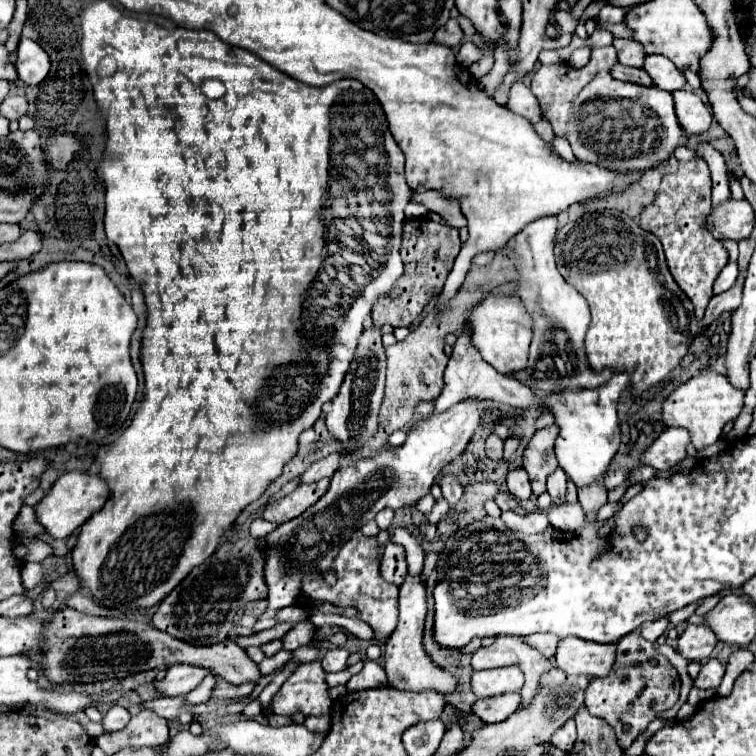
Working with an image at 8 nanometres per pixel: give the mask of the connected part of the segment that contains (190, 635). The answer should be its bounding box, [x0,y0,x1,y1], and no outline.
[152,537,268,645]

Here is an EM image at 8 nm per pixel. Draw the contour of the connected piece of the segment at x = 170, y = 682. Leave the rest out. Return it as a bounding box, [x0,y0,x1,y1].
[154,663,208,697]

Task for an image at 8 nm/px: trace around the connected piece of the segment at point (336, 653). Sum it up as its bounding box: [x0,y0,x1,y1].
[324,647,350,673]

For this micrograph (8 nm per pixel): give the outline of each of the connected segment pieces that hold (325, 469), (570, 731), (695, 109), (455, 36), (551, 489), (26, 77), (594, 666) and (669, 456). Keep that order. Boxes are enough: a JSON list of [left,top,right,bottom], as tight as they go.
[[298,453,338,485],[550,719,576,751],[672,91,712,135],[434,17,464,47],[548,469,566,505],[16,37,50,87],[556,637,616,677],[642,427,690,471]]

